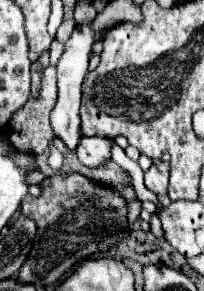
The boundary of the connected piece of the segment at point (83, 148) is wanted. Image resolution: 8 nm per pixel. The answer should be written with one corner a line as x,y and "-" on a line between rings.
84,136
76,146
76,156
84,166
100,166
110,158
110,140
100,136

